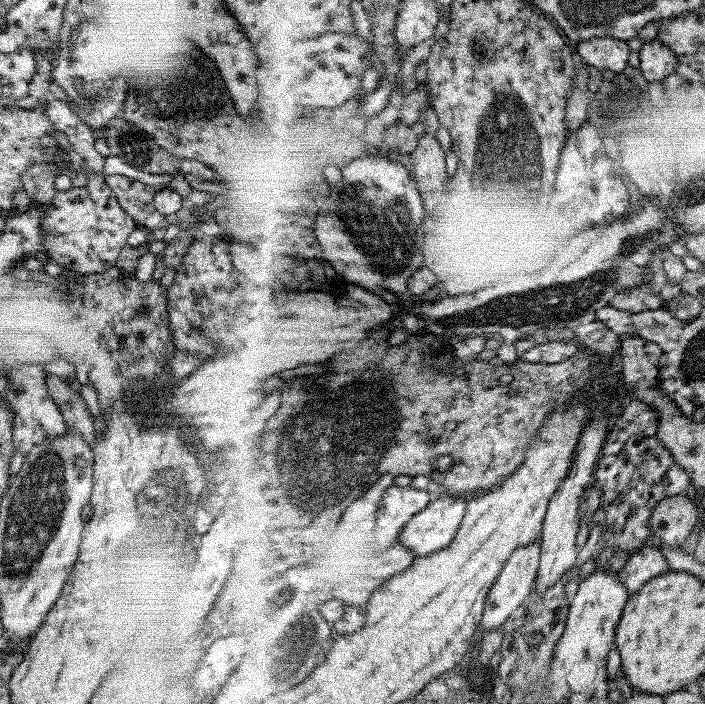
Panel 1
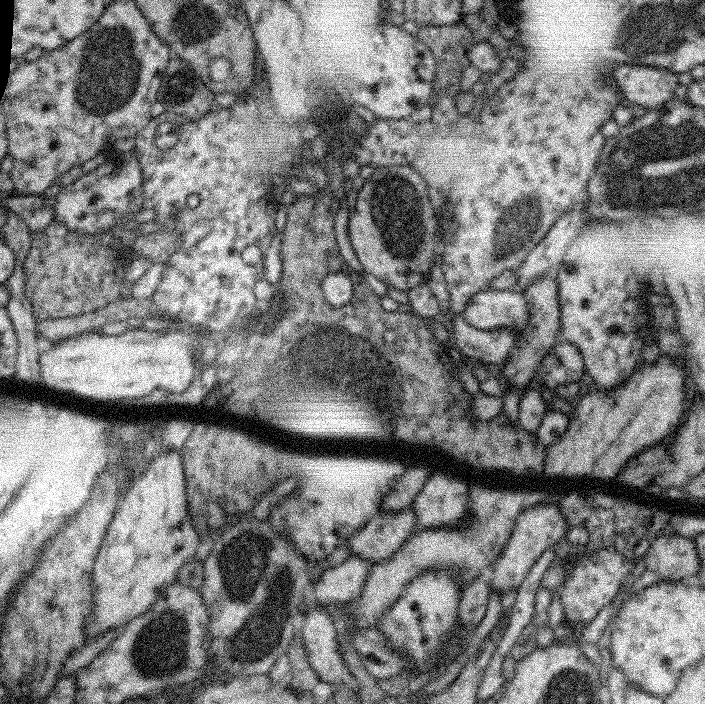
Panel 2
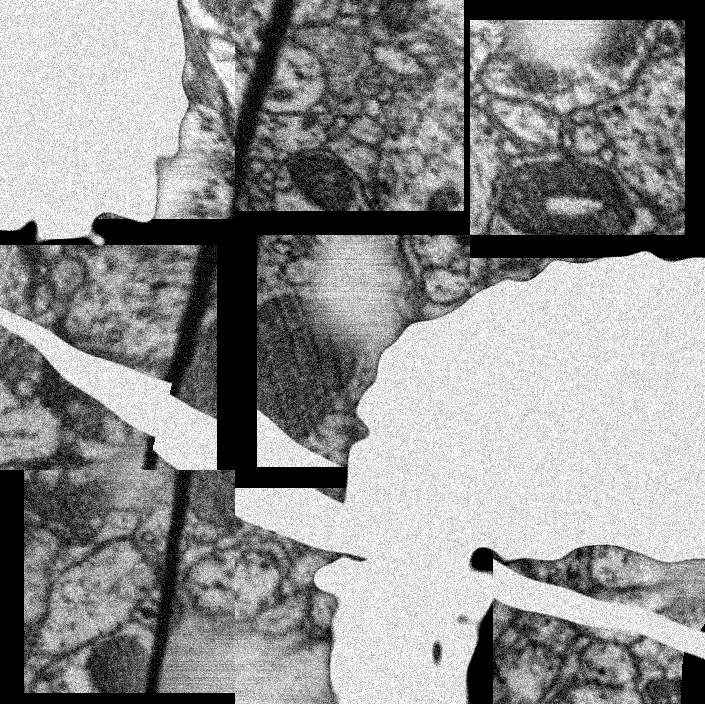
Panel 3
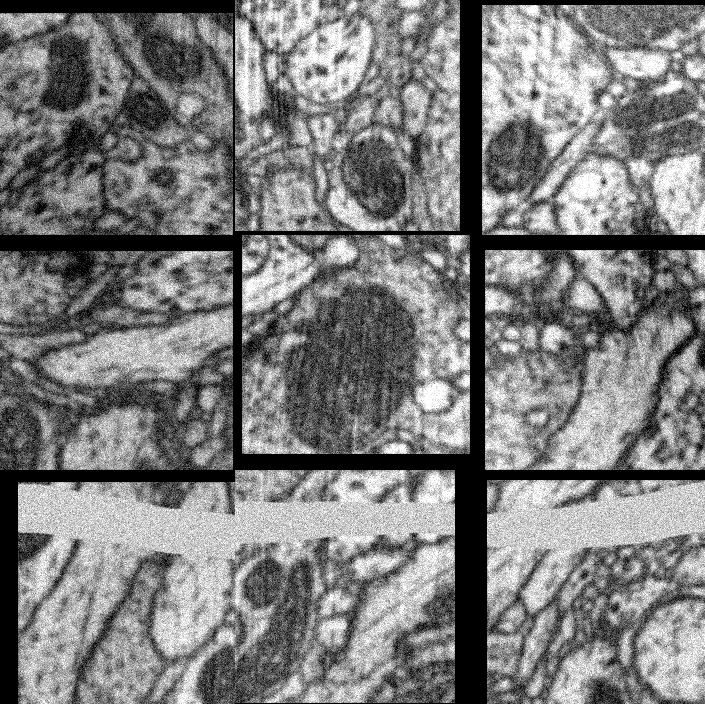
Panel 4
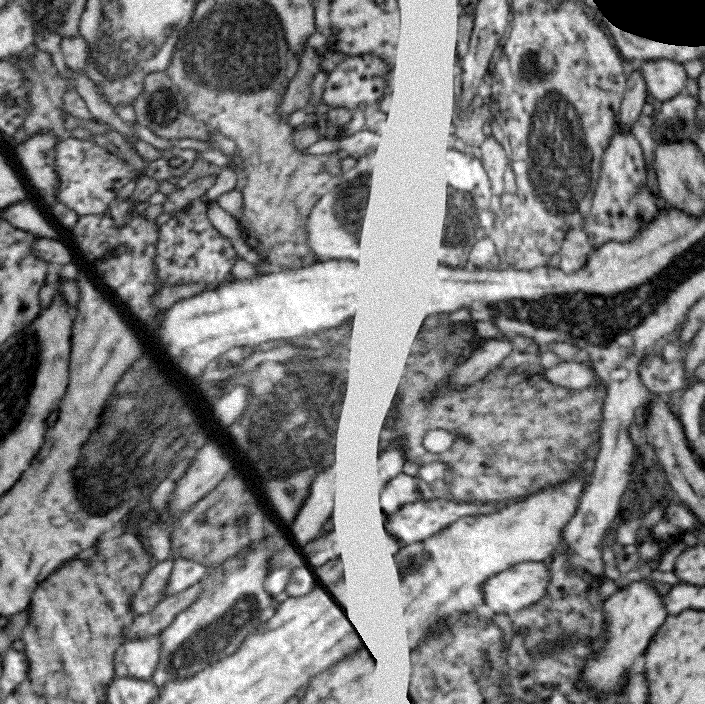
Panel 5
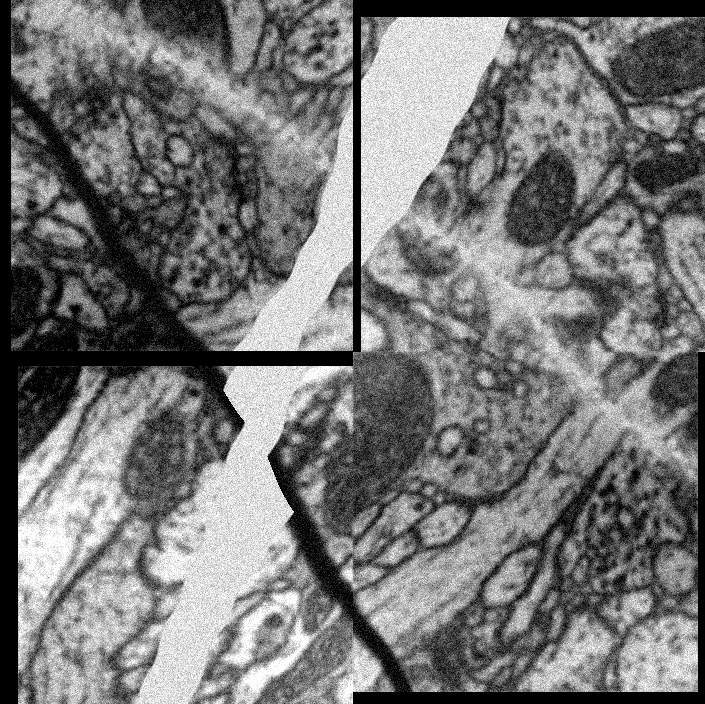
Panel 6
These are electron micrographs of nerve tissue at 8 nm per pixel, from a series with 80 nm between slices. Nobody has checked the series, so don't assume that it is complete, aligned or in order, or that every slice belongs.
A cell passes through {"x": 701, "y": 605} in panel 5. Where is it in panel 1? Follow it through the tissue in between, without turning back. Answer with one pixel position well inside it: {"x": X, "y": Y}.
{"x": 641, "y": 566}

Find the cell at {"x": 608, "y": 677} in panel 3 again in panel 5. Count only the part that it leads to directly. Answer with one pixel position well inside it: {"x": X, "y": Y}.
{"x": 702, "y": 565}

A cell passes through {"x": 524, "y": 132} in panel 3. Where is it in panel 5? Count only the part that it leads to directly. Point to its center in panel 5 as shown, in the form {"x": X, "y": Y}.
{"x": 663, "y": 79}

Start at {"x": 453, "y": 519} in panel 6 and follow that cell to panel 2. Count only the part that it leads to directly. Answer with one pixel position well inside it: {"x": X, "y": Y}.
{"x": 448, "y": 500}

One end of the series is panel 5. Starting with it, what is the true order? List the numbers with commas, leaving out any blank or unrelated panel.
5, 1, 6, 4, 2, 3

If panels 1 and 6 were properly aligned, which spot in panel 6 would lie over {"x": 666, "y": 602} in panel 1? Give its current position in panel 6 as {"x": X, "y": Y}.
{"x": 665, "y": 641}

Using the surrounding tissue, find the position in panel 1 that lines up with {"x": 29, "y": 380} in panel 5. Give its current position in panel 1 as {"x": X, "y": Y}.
{"x": 63, "y": 477}

